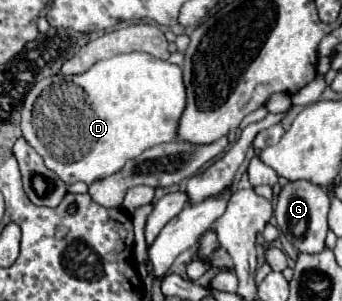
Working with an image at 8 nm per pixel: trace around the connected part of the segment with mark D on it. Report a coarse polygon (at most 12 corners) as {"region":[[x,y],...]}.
{"region":[[135,51],[39,81],[27,143],[91,185],[175,141],[181,67]]}

